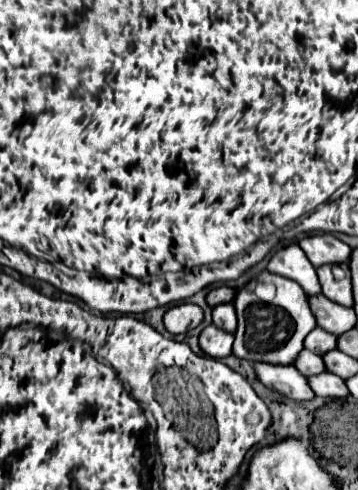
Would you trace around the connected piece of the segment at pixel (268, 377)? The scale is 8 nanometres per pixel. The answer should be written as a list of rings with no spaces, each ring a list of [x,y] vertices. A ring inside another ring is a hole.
[[[254,363],[258,379],[266,385],[266,387],[274,387],[278,393],[296,399],[296,401],[308,401],[314,399],[316,393],[312,391],[312,387],[308,387],[308,377],[300,375],[300,371],[296,371],[296,367],[288,365],[268,365],[268,363]]]

